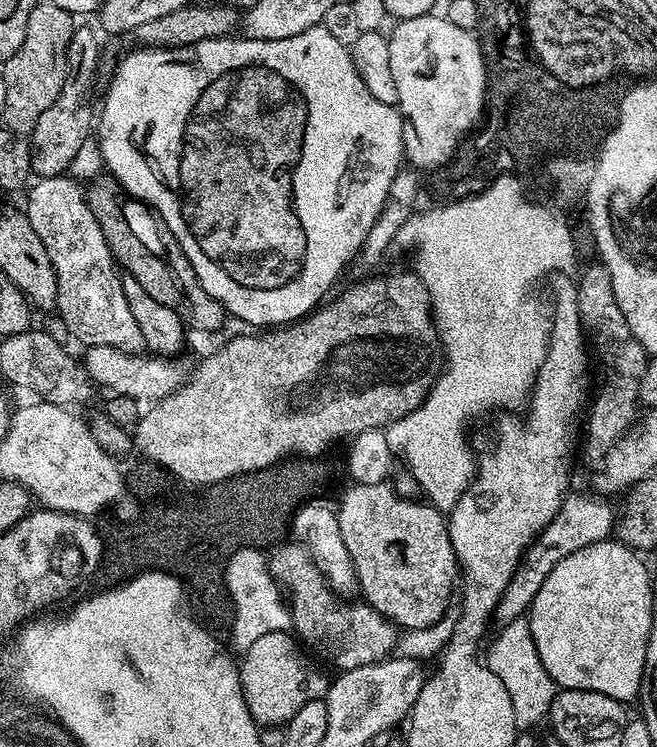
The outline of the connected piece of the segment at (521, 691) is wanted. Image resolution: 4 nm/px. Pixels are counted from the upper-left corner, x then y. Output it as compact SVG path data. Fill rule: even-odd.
M527 619L515 620L499 630L501 632L493 638L492 645L488 648L486 663L494 674L498 674L502 686L506 686L506 694L510 694L510 702L514 702L517 729L532 730L539 720L541 723L547 717L558 689L550 674L546 674L546 666L542 666L542 658L538 654L534 638L530 636Z

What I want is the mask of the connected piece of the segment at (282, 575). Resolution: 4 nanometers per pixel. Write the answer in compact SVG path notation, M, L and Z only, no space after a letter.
M277 543L267 553L268 572L290 601L292 628L303 647L308 650L313 648L322 659L329 660L340 672L389 659L396 650L396 625L373 610L371 604L347 604L350 603L347 599L331 590L303 543L284 543Z

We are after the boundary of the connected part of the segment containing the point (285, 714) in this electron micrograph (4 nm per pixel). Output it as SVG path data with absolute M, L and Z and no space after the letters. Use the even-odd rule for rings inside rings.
M287 631L264 634L254 643L247 645L244 650L244 660L239 663L240 684L247 708L257 725L263 727L282 726L290 717L298 712L307 702L323 699L327 695L329 676L316 670L308 655L297 642L297 639Z

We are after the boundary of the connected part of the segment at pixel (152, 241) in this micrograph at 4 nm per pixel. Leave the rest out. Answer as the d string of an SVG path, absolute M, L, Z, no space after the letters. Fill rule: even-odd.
M101 174L87 185L86 199L88 209L94 214L94 218L98 218L98 226L104 235L104 241L108 244L112 256L117 265L127 275L133 276L135 280L142 285L142 290L146 290L146 294L150 294L150 298L154 298L157 302L162 302L162 306L170 306L170 310L174 310L180 315L180 320L189 329L197 328L200 332L212 332L215 328L220 328L226 321L226 313L217 300L210 298L210 294L206 294L206 290L202 290L202 282L194 274L194 270L185 266L183 263L170 264L167 261L168 252L164 248L161 236L158 234L160 226L158 217L142 200L135 200L132 196L124 191L124 187L117 180L113 180L111 175Z

